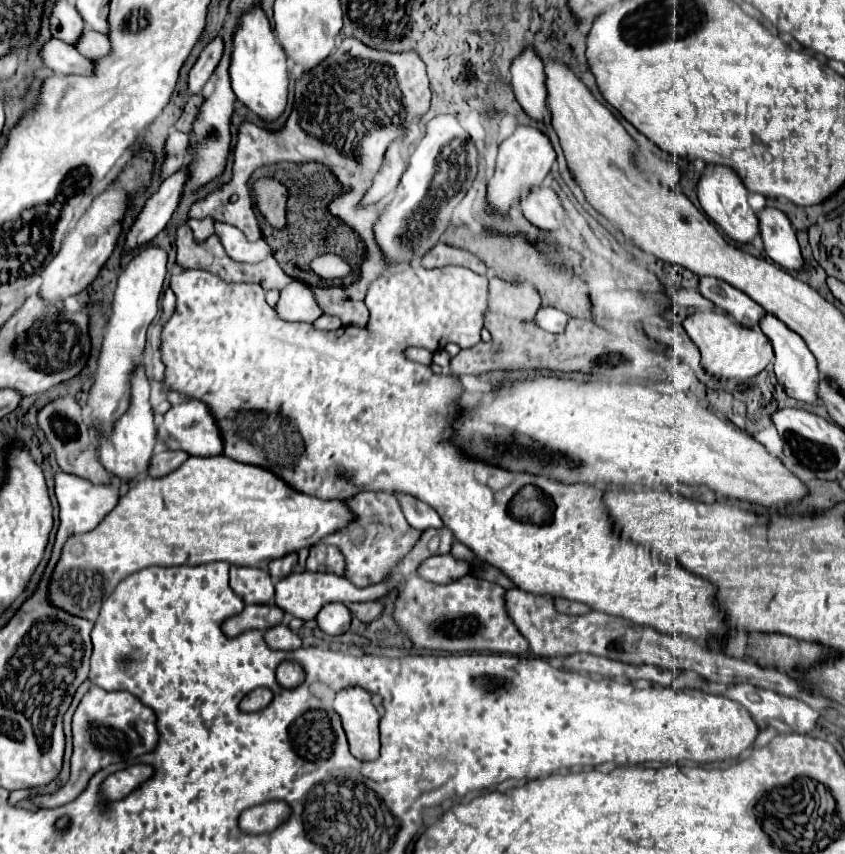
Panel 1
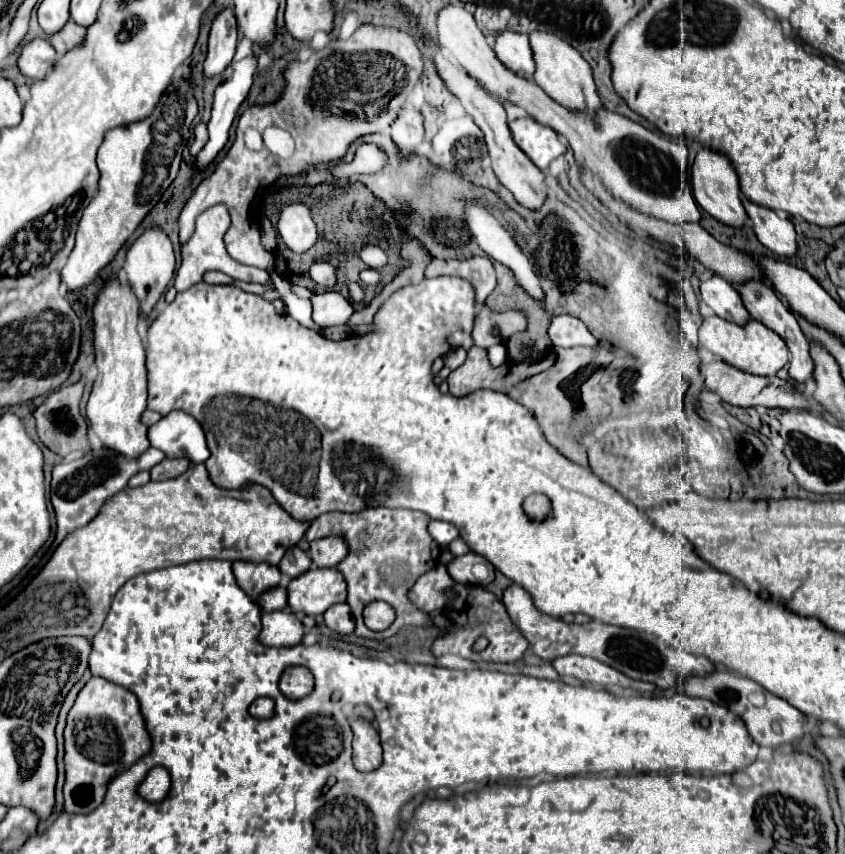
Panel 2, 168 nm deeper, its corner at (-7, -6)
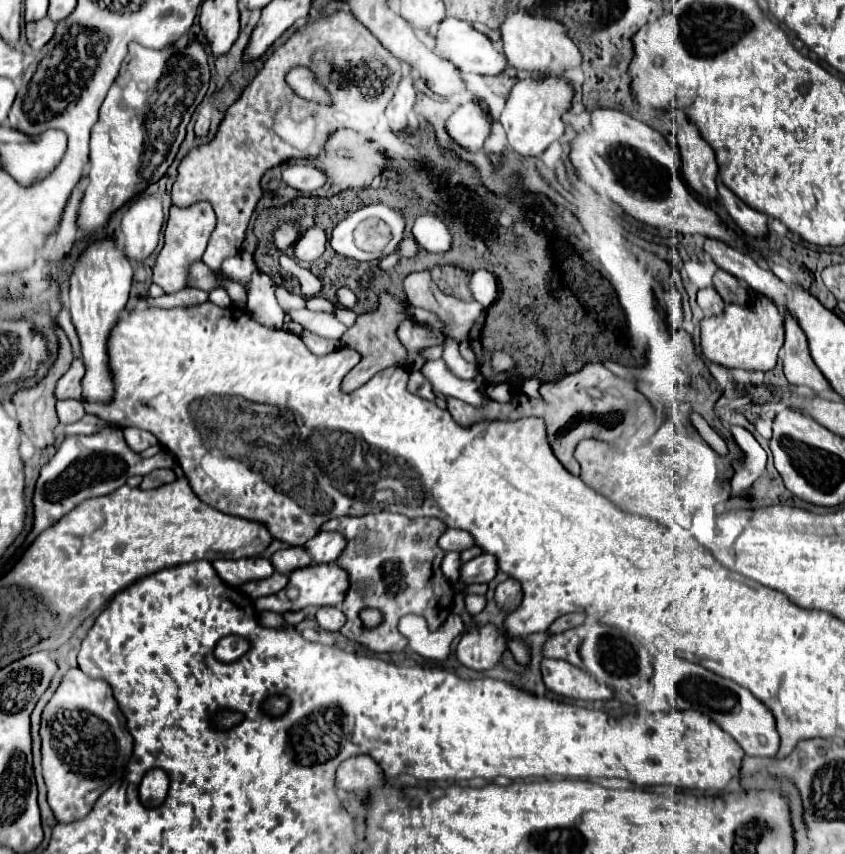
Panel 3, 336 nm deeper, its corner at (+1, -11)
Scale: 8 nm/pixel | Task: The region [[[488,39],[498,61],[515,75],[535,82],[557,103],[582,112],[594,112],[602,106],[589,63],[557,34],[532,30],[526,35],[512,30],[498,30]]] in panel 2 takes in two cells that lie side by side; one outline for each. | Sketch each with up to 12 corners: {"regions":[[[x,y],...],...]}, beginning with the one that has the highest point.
{"regions":[[[498,30],[488,39],[498,61],[532,80],[536,66],[526,34]],[[528,35],[532,81],[569,109],[602,106],[592,70],[565,39]]]}

